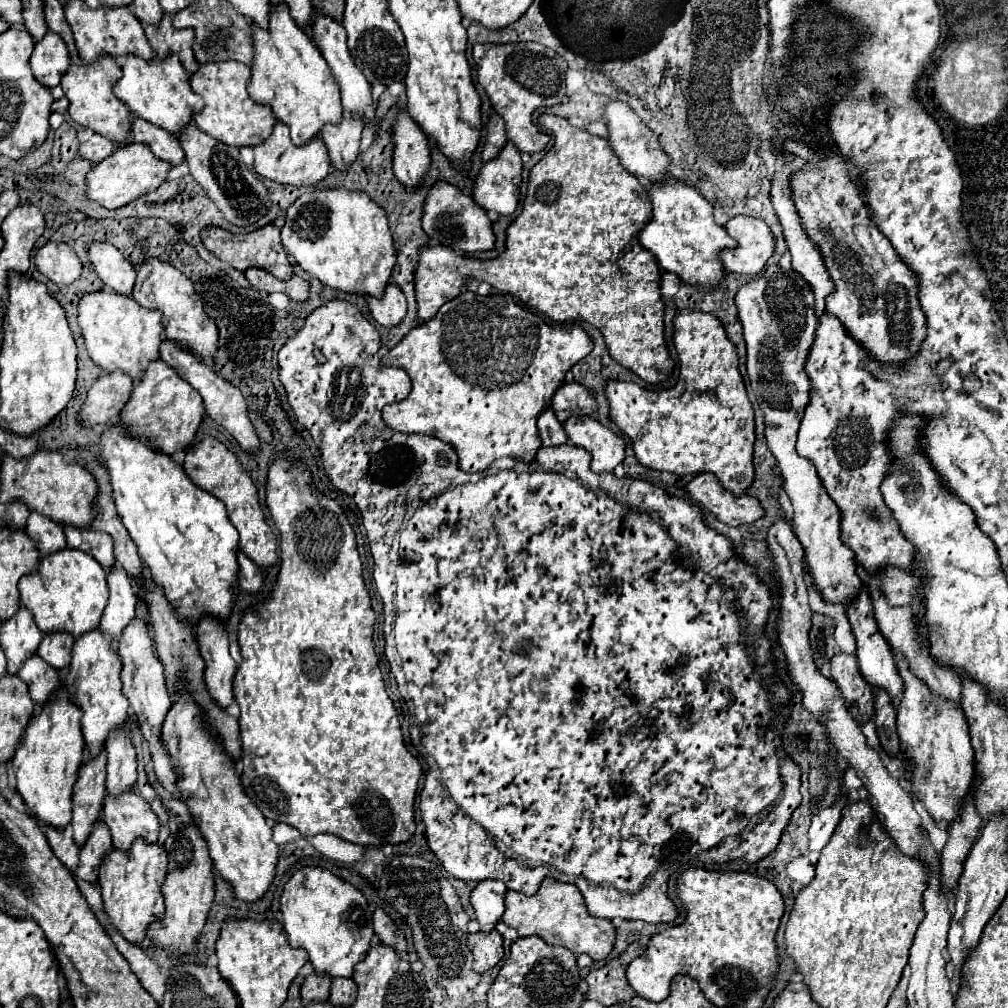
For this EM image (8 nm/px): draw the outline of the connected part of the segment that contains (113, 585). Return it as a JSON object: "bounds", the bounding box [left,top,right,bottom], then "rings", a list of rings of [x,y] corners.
{"bounds":[100,566,136,638],"rings":[[[112,566],[108,570],[108,588],[110,600],[108,606],[104,608],[100,628],[112,634],[112,638],[118,638],[124,624],[132,620],[132,614],[136,614],[136,592],[132,586],[132,578],[120,566]]]}

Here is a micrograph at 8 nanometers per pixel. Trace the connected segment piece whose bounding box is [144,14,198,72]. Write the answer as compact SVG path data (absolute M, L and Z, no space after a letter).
M164 14L164 18L158 24L148 24L144 28L150 46L158 56L166 56L168 52L182 52L180 62L184 64L186 72L194 72L198 68L198 62L192 52L194 42L194 28L182 28L176 30L172 26L172 16Z

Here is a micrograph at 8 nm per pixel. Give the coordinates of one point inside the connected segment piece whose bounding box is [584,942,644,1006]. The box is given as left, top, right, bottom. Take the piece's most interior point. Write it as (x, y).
(607, 985)

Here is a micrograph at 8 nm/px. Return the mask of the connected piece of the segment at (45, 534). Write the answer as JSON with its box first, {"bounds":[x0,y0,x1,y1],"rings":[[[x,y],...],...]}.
{"bounds":[26,510,66,556],"rings":[[[30,510],[28,522],[26,522],[26,532],[32,536],[32,540],[36,540],[36,548],[40,548],[42,556],[66,546],[62,526],[36,510]]]}

